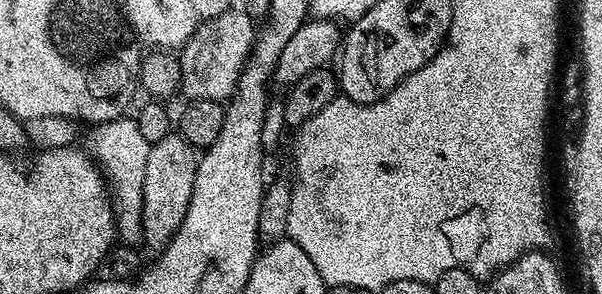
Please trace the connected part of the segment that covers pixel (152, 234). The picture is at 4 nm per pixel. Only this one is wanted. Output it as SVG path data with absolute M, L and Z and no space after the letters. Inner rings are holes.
M178 132L167 134L161 140L150 143L145 160L145 176L143 177L143 236L142 241L154 252L162 252L171 243L171 237L181 228L181 220L185 220L185 212L189 212L189 200L193 197L193 180L197 180L197 164L199 154L196 147L188 144Z

